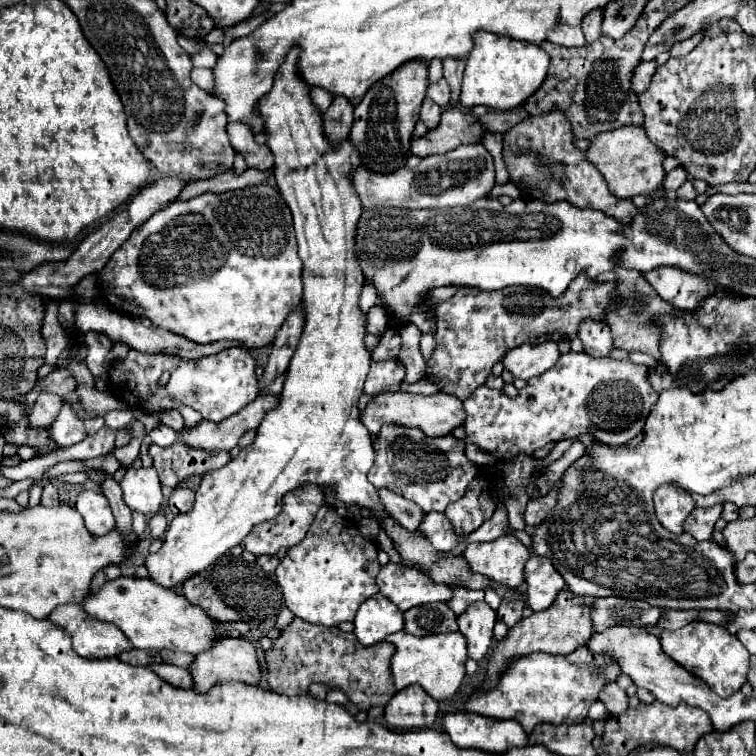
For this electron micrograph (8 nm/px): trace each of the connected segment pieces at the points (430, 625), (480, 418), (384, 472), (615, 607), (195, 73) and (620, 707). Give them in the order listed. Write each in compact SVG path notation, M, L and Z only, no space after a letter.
M427 603L405 613L405 631L417 637L457 631L457 617L447 603Z
M585 351L581 353L565 353L557 359L557 363L539 375L539 379L529 379L527 387L523 387L515 399L509 399L503 391L495 391L489 387L477 387L471 399L465 401L465 443L473 443L483 453L489 453L497 459L513 459L517 455L531 455L533 451L541 449L551 441L573 439L583 433L593 435L597 441L607 445L623 445L635 439L651 405L657 401L657 391L647 381L649 369L643 365L635 365L629 359L615 361L611 357L591 357Z
M383 427L373 447L377 459L369 471L369 481L375 487L385 487L403 495L405 499L417 503L425 513L439 511L439 507L447 507L449 503L459 501L465 495L469 483L479 473L479 465L465 457L465 443L459 439L457 451L427 451L423 445L411 441L405 427Z
M603 597L595 599L589 613L593 621L593 633L603 633L609 627L643 627L655 625L661 617L661 609L651 607L645 601L623 599L623 597Z
M193 69L191 71L191 81L195 85L199 85L201 89L209 91L215 83L213 83L213 71L211 69Z
M609 683L605 687L601 701L605 703L605 707L609 709L611 715L621 715L629 707L629 697L623 689L619 689L617 683Z

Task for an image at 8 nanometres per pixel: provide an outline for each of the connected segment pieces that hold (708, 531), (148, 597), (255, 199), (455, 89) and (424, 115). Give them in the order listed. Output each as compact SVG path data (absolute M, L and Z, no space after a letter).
M713 505L707 509L695 507L695 511L691 511L691 515L685 519L683 527L697 541L707 541L713 535L713 527L715 527L717 519L721 517L721 511L723 511L723 505Z
M119 577L115 581L107 581L97 595L89 593L87 599L83 599L83 609L97 619L115 623L137 649L145 651L169 649L197 655L211 649L223 637L241 637L241 633L235 629L221 631L219 621L213 619L207 611L191 605L173 589L167 591L157 587L157 583L151 583L151 579Z
M253 185L253 187L233 189L233 191L225 191L225 193L203 193L203 195L189 199L189 201L175 201L169 207L157 211L153 217L149 217L145 221L145 225L141 225L139 229L135 229L131 233L129 241L125 241L111 255L111 259L107 261L103 271L99 273L99 283L101 283L105 299L113 307L119 307L121 311L127 311L129 315L135 315L135 317L147 317L157 327L163 327L163 329L173 331L177 335L183 335L185 339L189 339L193 343L215 343L215 341L223 341L223 339L237 339L241 343L247 343L247 347L251 347L251 349L259 349L259 347L267 347L273 343L275 333L279 331L279 327L283 325L287 315L301 301L301 295L303 295L301 273L303 273L303 265L301 265L301 259L297 255L293 219L291 219L291 211L289 211L287 203L283 201L277 187Z
M445 59L443 61L443 71L445 71L445 79L451 87L451 101L449 105L457 105L459 103L459 93L461 93L461 79L463 79L463 69L465 69L465 59Z
M429 99L423 101L423 105L421 105L421 121L429 127L429 131L435 129L435 127L439 125L439 121L441 121L441 113L443 113L443 111L441 111L439 105L431 103Z

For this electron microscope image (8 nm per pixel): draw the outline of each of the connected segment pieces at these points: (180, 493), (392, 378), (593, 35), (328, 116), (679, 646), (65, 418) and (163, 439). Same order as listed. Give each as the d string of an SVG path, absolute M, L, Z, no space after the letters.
M175 487L169 499L169 509L173 515L179 515L183 511L191 511L193 501L195 501L195 491L191 487Z
M397 359L371 362L363 393L377 395L383 391L399 391L403 377L405 377L405 367Z
M593 9L591 13L587 13L583 17L581 29L583 29L587 41L595 41L601 35L601 19L603 19L603 9L599 9L599 11Z
M335 97L331 107L323 113L323 129L327 139L337 143L349 137L351 125L353 125L353 105L343 97Z
M693 621L677 631L663 631L661 643L671 659L675 659L681 667L685 667L701 681L705 681L719 697L731 697L747 681L749 651L741 645L735 635L731 635L721 625Z
M63 403L55 423L53 423L53 431L51 431L53 439L59 445L75 445L79 441L83 441L85 437L85 427L83 427L83 419L71 409L69 403Z
M159 425L157 429L153 429L153 431L149 433L149 437L151 437L151 441L153 441L155 445L159 445L159 447L169 447L171 443L177 441L177 431L173 431L173 429L167 427L167 425Z

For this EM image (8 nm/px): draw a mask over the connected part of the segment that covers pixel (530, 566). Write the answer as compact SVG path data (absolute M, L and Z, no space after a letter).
M531 555L525 565L525 585L527 607L533 611L547 609L555 601L557 593L565 589L563 577L555 571L549 559L539 559L537 555Z

